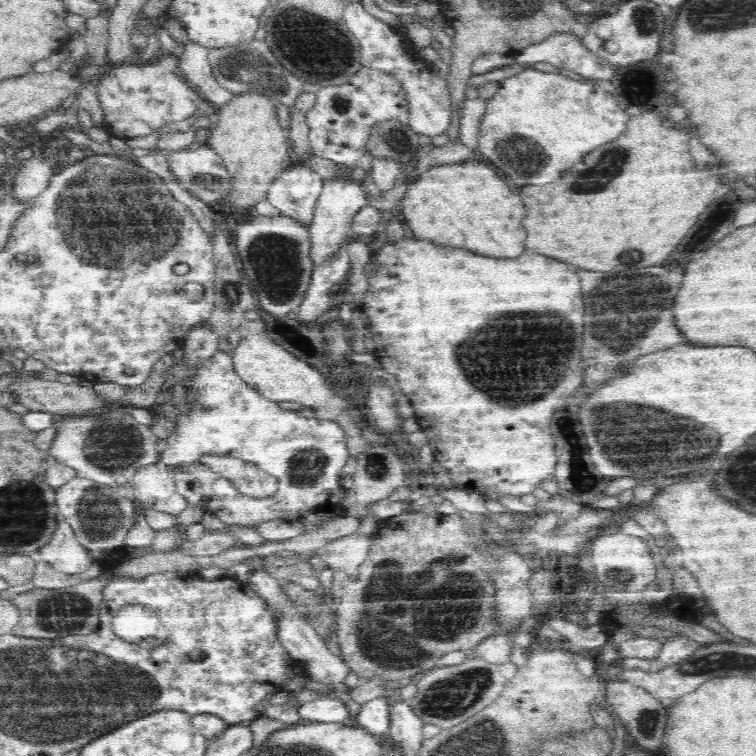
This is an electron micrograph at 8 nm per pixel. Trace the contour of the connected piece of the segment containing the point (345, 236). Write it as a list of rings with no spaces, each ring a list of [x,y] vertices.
[[[352,177],[323,179],[323,189],[318,195],[313,219],[308,228],[311,243],[310,259],[314,266],[320,266],[322,262],[330,260],[338,249],[345,248],[348,240],[351,239],[354,215],[366,205],[368,205],[366,191],[360,187],[360,183],[356,179],[352,179]]]

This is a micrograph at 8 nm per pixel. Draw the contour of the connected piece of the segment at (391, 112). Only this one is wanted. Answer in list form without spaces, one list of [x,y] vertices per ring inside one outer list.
[[[362,67],[342,84],[320,87],[315,97],[315,103],[306,112],[312,154],[329,160],[339,170],[357,167],[356,162],[367,151],[367,140],[375,124],[396,120],[408,125],[406,91],[391,74],[378,69]]]

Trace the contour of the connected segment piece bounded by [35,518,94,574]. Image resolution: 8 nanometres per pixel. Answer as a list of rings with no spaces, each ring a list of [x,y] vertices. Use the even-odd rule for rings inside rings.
[[[60,518],[58,528],[48,543],[35,557],[50,563],[57,571],[76,574],[94,562],[88,550],[77,541],[73,528],[63,518]]]

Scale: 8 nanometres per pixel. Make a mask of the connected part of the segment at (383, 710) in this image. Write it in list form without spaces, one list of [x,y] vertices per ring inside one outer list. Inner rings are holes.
[[[394,695],[378,697],[361,705],[357,714],[358,727],[377,737],[386,735],[390,727],[390,706]]]

